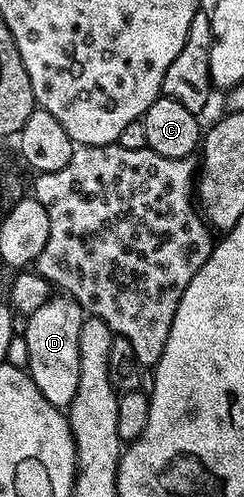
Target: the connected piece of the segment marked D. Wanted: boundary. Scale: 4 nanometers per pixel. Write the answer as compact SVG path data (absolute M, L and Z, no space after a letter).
M66 294L52 295L31 316L26 317L25 335L29 346L27 368L31 381L54 408L66 409L77 394L79 377L79 335L85 319L83 308Z

